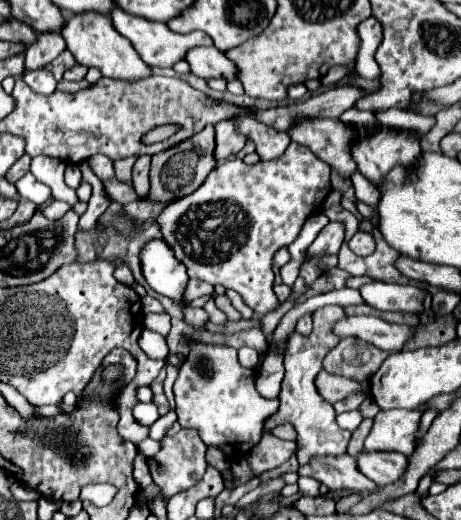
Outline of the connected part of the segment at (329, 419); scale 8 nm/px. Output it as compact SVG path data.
M319 308L313 312L313 332L311 336L303 338L301 334L293 334L289 340L289 348L285 352L285 378L281 384L281 406L277 410L277 414L273 414L267 422L265 428L275 428L281 422L291 422L297 430L297 460L299 466L305 466L311 462L311 458L315 456L341 456L345 454L345 448L349 444L351 432L343 430L337 426L335 422L335 410L331 404L327 404L313 380L321 368L321 362L325 358L325 354L339 342L335 340L335 336L331 336L331 324L335 324L335 320L341 320L345 316L343 308Z

